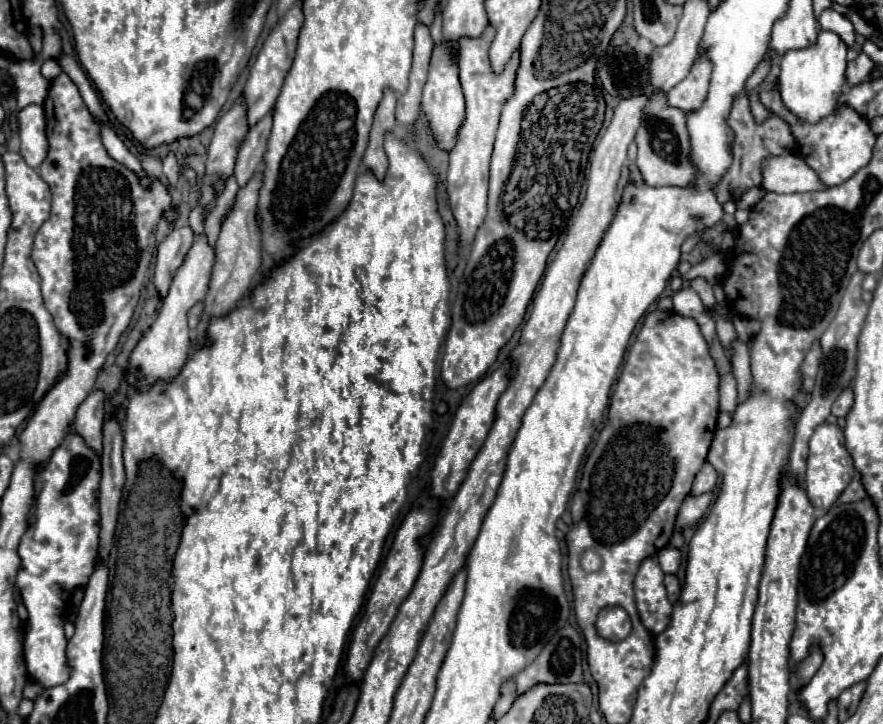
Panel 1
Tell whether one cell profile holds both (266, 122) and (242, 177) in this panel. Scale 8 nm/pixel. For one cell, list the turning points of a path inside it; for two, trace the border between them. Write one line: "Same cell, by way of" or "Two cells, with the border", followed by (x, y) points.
Same cell, by way of (258, 151)

